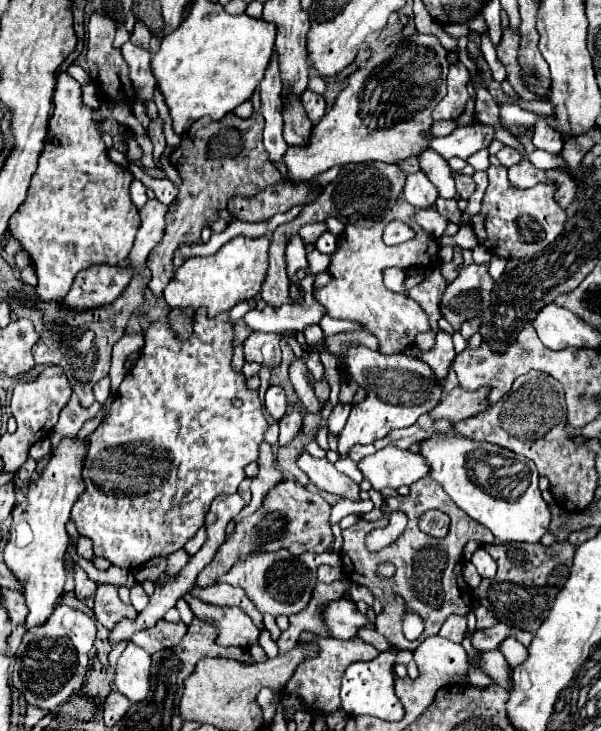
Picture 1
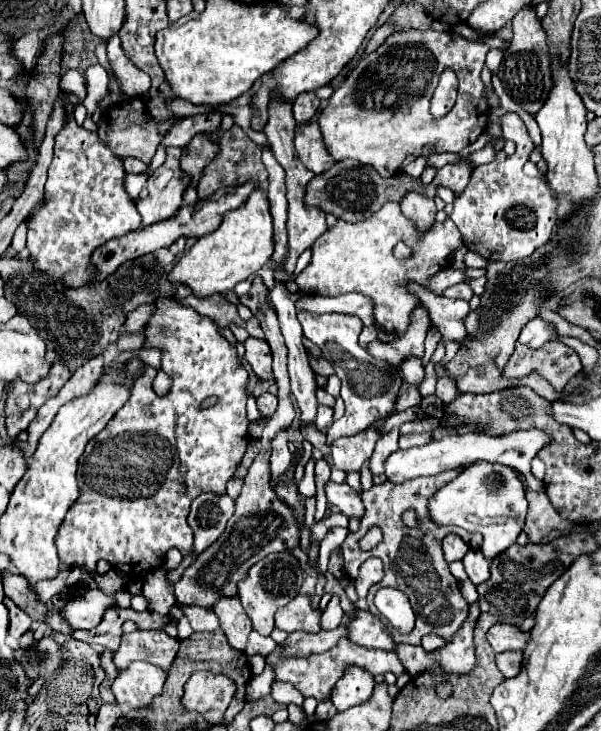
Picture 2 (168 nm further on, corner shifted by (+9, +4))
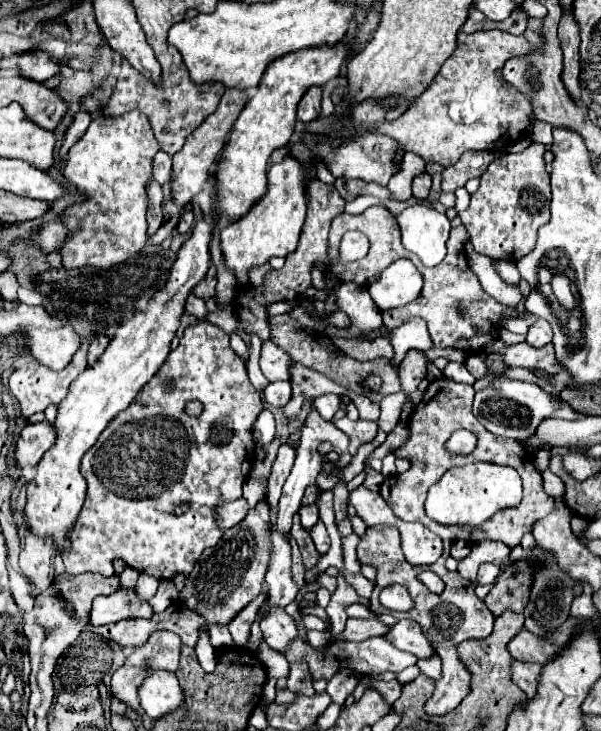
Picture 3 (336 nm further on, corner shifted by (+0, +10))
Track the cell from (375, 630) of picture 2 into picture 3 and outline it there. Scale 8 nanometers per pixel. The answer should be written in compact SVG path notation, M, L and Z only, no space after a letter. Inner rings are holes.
M408 619L392 625L388 629L388 633L384 635L384 639L388 639L394 647L398 647L402 651L414 653L416 657L430 657L434 653L432 645L424 637L420 625L414 621L408 621Z

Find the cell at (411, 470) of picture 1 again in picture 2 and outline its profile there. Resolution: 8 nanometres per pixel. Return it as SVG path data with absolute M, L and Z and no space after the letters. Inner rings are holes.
M527 429L527 431L511 431L505 435L487 435L487 433L465 433L459 437L443 437L437 441L431 441L423 447L411 447L411 449L399 449L395 453L389 455L387 463L385 463L385 475L389 481L393 483L401 483L401 481L409 481L415 477L425 477L425 475L437 475L441 471L449 471L453 467L465 467L471 465L475 461L489 461L489 463L501 463L501 465L509 465L513 469L517 469L519 473L523 473L526 478L530 491L539 491L544 487L541 480L535 478L529 473L531 467L531 459L547 445L551 445L553 439L541 431L541 429Z

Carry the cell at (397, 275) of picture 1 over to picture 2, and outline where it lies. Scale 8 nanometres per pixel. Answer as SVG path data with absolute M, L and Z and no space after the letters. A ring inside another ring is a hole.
M417 291L417 297L421 303L425 303L427 313L431 315L431 323L439 329L443 341L455 341L463 345L467 339L463 317L469 313L469 303L463 299L439 297L431 291Z

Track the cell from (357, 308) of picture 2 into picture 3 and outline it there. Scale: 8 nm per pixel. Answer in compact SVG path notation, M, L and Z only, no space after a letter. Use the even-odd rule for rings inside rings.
M398 259L384 271L384 275L368 285L368 293L380 311L402 307L418 297L422 289L422 275L410 259Z

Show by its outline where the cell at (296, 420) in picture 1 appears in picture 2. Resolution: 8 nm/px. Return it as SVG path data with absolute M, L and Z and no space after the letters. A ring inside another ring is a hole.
M281 431L281 435L277 435L277 439L273 439L273 453L271 453L271 489L277 487L279 477L287 471L289 463L291 463L291 451L287 449L287 437L289 431Z

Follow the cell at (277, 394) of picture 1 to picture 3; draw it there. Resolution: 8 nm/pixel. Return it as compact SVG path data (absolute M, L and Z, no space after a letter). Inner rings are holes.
M278 381L278 383L270 383L264 389L264 401L270 407L284 407L290 399L290 383L288 381Z

